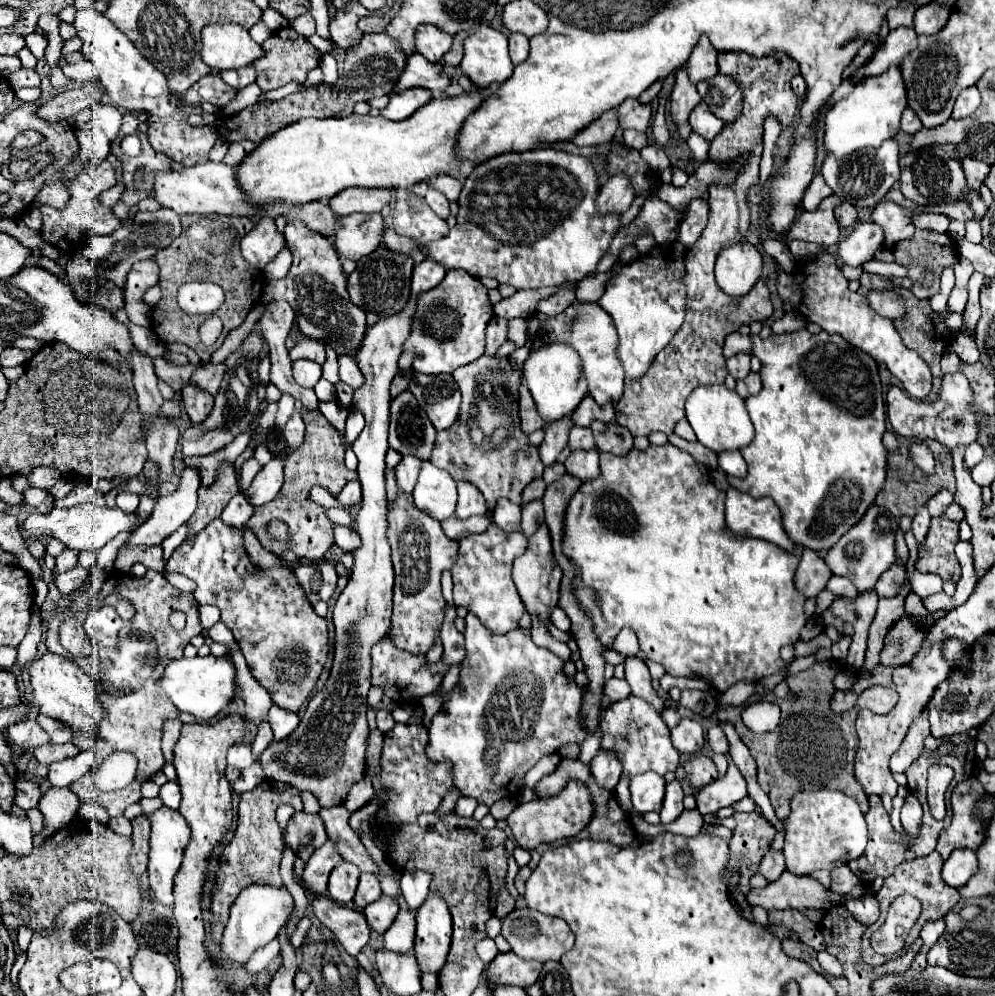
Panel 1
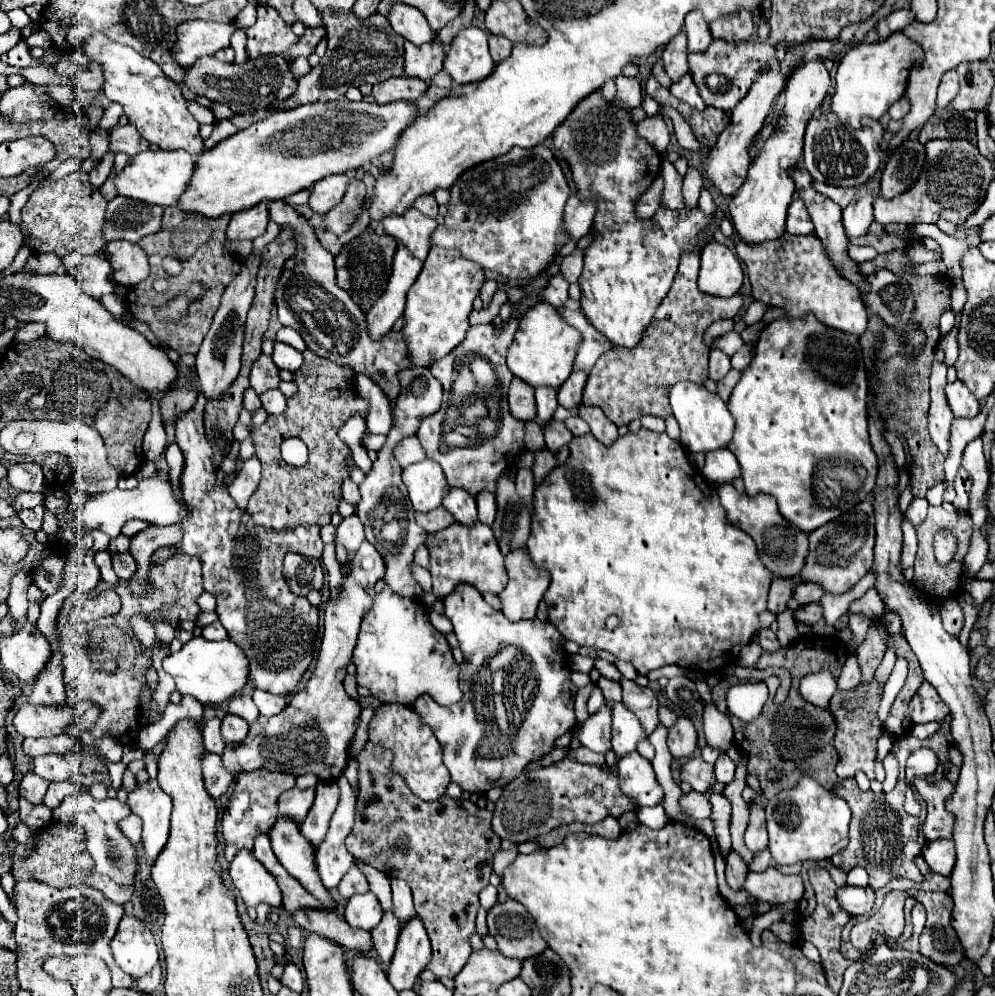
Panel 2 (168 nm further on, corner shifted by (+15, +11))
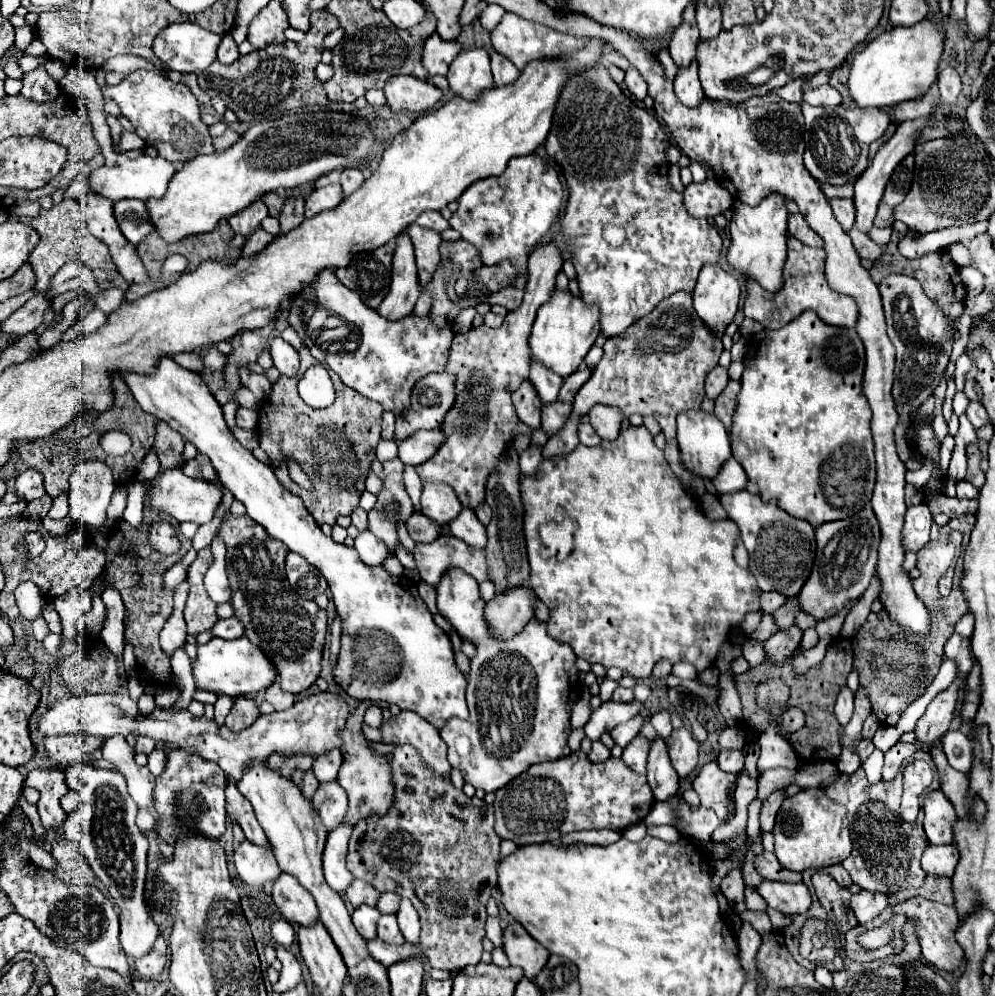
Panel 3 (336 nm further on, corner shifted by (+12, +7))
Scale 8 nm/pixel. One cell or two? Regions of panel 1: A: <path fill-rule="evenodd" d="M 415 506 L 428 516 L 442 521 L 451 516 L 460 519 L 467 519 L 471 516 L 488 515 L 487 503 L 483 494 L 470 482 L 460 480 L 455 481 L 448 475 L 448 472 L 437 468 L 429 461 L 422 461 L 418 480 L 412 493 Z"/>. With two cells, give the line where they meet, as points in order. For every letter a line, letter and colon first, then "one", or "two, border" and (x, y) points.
A: two, border (456, 481), (457, 500), (454, 515)

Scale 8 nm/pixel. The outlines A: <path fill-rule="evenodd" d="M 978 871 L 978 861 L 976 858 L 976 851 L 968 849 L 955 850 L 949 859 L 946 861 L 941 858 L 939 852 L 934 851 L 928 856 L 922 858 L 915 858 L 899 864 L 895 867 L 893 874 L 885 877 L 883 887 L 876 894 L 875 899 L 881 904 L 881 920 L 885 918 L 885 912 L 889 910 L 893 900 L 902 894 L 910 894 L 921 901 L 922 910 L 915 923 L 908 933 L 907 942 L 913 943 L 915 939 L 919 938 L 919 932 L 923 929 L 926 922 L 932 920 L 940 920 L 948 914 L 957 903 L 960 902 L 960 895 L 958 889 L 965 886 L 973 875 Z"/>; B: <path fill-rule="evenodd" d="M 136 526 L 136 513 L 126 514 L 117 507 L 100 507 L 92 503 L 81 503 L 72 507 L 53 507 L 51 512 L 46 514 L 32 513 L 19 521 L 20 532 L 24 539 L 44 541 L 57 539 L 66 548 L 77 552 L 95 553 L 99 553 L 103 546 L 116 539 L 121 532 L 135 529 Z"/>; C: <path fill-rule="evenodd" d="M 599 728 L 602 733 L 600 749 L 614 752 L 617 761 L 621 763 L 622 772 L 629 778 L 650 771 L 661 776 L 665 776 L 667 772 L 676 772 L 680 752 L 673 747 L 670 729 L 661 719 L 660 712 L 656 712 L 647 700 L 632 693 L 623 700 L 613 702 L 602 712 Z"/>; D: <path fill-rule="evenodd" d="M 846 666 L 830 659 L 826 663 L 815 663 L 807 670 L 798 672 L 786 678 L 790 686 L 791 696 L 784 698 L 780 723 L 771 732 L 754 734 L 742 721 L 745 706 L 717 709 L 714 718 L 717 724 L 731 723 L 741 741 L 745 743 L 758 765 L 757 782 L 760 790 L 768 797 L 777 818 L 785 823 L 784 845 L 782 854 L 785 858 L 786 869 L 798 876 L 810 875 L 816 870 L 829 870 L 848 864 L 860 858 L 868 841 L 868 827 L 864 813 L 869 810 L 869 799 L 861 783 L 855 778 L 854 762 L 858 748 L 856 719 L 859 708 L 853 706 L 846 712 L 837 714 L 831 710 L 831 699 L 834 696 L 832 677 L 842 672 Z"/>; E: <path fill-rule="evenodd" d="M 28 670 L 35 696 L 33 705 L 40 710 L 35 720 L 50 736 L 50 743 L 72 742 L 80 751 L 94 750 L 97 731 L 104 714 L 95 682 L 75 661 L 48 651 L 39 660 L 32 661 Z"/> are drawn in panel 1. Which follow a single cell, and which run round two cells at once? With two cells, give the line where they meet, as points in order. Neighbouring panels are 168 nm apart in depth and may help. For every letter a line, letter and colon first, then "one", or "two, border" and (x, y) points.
A: two, border (944, 861), (940, 875), (947, 884), (957, 889)
B: one
C: one
D: two, border (863, 813), (850, 795), (822, 787), (798, 791), (790, 800), (789, 813), (784, 821)
E: two, border (39, 713), (64, 723), (71, 730), (71, 741)

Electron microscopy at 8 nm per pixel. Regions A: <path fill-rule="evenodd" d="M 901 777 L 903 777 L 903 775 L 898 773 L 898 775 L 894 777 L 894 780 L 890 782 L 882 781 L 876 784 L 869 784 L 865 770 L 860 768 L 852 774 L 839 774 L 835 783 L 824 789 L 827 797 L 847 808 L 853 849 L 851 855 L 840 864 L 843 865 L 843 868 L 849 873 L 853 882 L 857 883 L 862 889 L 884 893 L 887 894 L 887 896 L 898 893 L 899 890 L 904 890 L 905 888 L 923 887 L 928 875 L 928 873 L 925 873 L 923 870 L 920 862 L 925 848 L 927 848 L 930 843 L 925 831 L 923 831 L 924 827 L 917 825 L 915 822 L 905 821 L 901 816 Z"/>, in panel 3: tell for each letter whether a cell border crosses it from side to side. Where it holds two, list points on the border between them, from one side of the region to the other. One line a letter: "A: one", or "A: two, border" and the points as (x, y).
A: one

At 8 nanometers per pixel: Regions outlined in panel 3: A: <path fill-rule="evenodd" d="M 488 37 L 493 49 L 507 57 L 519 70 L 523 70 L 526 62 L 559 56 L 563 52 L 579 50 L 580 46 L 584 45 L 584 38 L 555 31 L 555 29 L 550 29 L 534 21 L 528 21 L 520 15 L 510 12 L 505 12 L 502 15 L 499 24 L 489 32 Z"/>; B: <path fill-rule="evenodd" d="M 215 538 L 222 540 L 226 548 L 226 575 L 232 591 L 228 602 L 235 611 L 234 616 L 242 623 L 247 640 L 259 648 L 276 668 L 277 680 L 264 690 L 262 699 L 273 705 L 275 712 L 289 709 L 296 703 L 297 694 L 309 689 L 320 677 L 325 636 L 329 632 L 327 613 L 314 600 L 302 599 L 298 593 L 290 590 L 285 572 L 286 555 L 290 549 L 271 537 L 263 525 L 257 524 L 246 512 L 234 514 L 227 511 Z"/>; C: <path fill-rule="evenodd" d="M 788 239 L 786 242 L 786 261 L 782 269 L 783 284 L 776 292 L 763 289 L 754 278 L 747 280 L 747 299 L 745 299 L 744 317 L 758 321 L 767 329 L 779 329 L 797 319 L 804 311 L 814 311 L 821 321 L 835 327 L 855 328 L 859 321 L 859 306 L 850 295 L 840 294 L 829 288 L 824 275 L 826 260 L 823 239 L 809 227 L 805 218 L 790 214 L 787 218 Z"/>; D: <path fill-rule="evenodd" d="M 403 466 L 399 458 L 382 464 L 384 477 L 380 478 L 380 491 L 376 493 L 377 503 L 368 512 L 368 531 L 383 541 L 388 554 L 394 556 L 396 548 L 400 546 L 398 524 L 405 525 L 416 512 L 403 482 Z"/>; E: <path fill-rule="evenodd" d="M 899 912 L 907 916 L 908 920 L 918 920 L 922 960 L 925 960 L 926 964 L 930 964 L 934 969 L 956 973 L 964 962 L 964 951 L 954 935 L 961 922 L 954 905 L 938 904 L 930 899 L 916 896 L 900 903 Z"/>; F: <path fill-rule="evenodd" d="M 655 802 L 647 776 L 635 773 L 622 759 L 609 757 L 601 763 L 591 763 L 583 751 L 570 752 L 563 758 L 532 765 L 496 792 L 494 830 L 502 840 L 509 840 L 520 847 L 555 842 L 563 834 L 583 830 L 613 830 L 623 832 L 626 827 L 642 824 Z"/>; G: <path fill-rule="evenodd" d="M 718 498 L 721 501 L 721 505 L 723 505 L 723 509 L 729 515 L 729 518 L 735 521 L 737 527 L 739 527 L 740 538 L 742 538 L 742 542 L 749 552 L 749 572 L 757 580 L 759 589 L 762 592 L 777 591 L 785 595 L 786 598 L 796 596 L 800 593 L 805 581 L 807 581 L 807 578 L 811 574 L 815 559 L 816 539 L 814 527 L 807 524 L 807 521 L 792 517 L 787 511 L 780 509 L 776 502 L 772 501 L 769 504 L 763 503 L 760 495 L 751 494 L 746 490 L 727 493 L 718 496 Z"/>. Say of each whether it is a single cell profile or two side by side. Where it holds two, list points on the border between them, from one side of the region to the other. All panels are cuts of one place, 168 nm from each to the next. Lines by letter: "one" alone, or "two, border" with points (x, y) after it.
A: one
B: two, border (275, 683), (284, 691), (292, 692), (296, 696)
C: two, border (788, 236), (794, 236), (809, 246), (821, 248)
D: one
E: one
F: one
G: one

